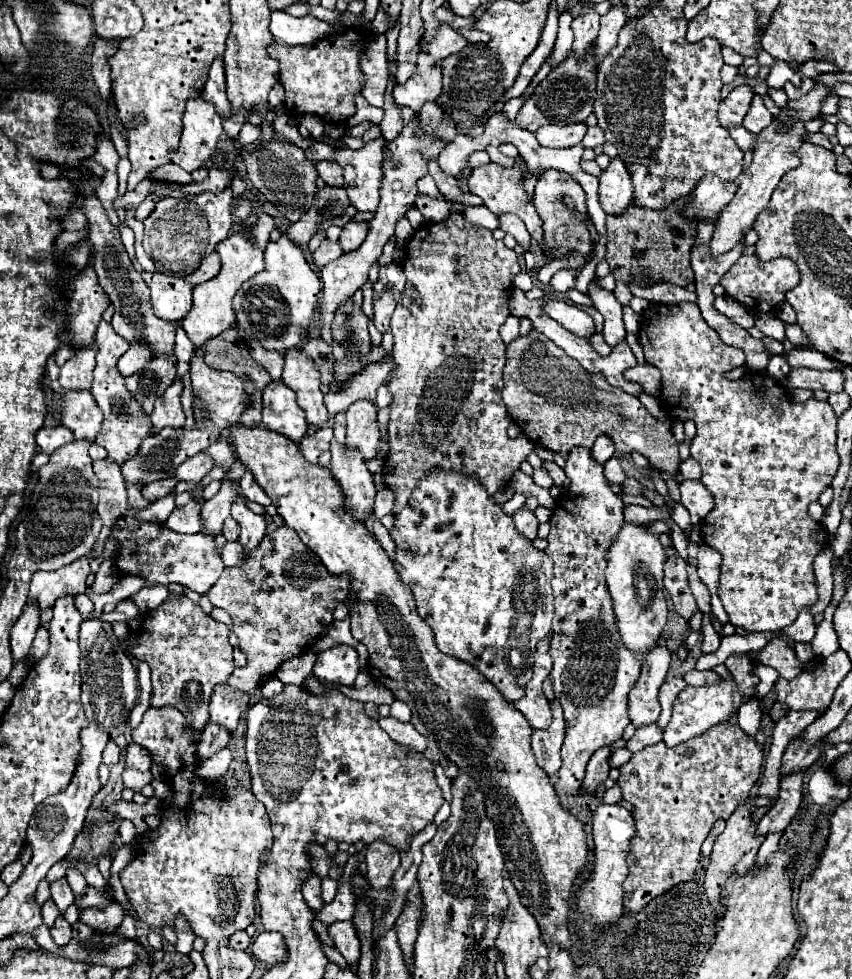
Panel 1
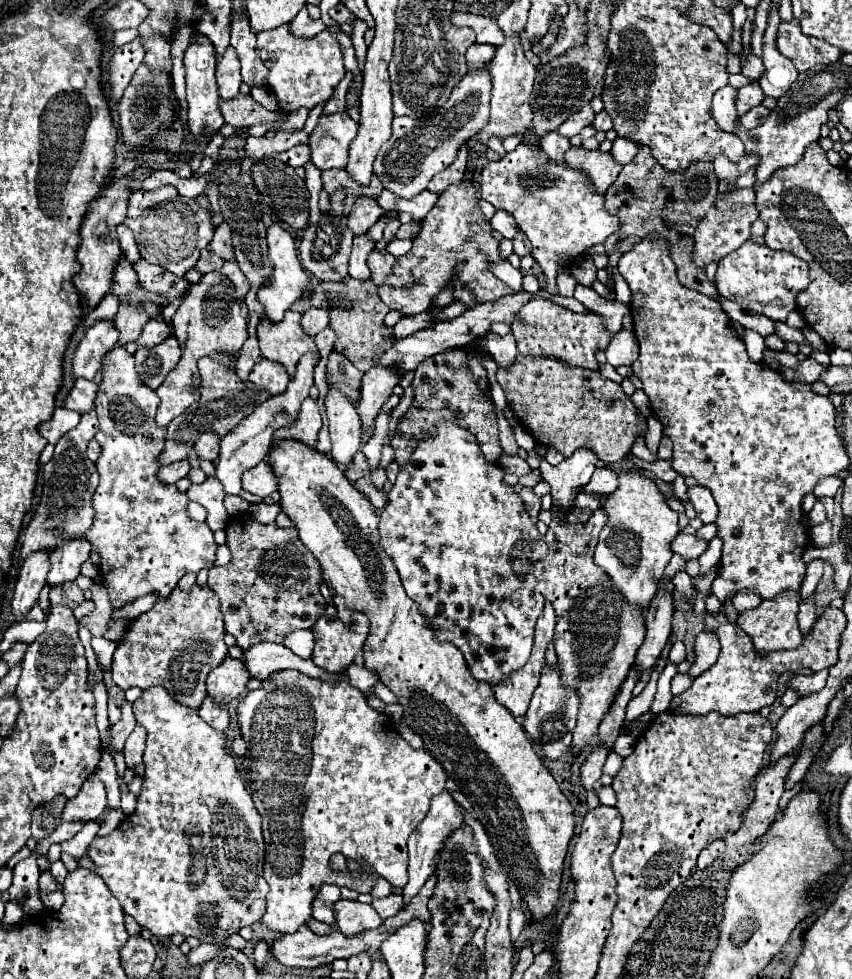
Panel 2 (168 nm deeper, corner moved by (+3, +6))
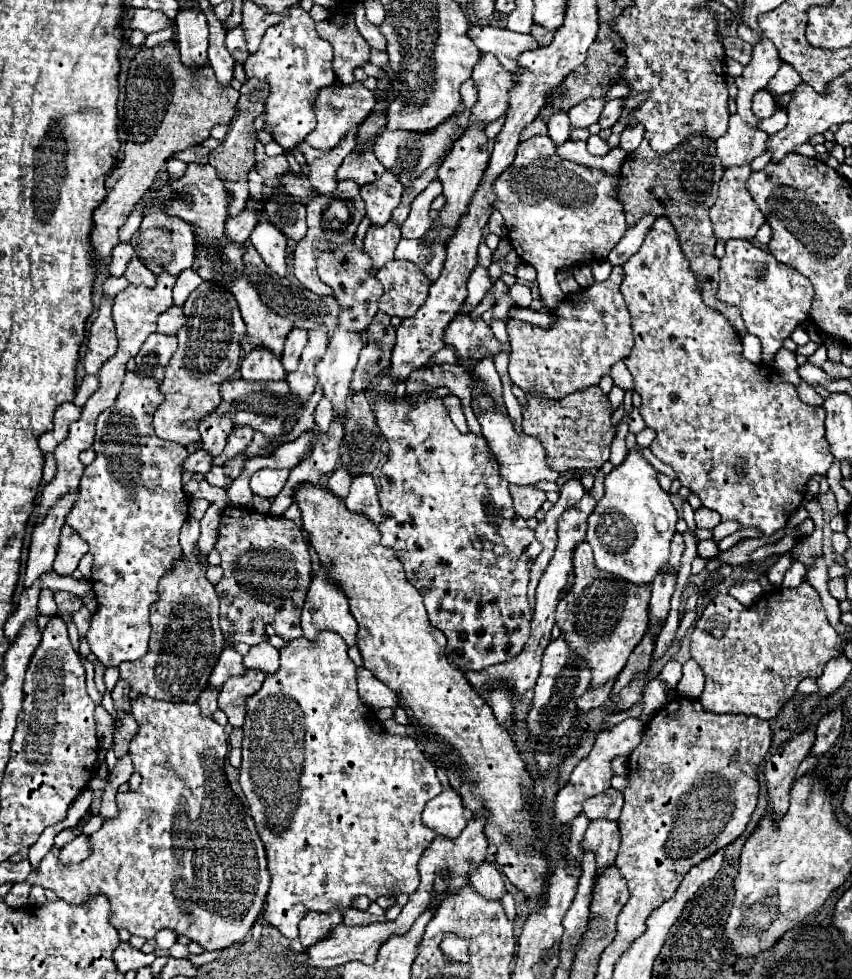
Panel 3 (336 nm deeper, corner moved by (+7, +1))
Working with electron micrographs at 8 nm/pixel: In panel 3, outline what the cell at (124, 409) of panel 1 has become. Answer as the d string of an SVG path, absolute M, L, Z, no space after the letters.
M126 373L116 403L96 419L96 459L86 467L80 481L80 499L74 505L74 511L66 517L66 523L90 545L94 557L92 589L98 601L98 611L92 615L86 641L104 667L118 667L124 661L134 661L146 655L150 639L148 613L150 605L158 599L158 581L182 553L178 535L182 523L188 519L188 497L182 491L180 475L188 451L184 445L156 437L152 417L162 401L164 395L160 395L158 381Z

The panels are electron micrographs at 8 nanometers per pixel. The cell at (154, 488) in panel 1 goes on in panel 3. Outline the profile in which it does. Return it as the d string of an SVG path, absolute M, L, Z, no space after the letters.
M196 449L196 453L192 453L190 459L186 459L184 469L190 469L192 473L206 475L212 469L212 455L206 449Z

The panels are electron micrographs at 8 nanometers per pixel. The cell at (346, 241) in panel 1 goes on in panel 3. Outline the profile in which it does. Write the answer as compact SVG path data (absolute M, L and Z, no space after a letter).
M384 171L380 179L362 187L360 193L366 203L366 215L372 219L372 223L384 225L390 221L392 211L400 203L402 191L404 187L394 171Z

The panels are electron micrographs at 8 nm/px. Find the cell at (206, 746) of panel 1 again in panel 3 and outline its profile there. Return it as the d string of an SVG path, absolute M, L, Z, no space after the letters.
M208 685L208 687L200 693L198 705L200 705L200 709L202 709L202 713L204 713L206 717L210 717L210 715L218 709L216 699L218 699L218 689L216 689L216 687L210 687L210 685Z

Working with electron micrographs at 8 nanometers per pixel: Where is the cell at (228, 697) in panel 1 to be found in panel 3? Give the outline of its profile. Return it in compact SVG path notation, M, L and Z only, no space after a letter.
M226 643L220 657L218 657L218 663L210 675L210 685L220 687L228 677L244 675L244 671L246 671L246 667L242 663L242 655L234 649L232 643Z

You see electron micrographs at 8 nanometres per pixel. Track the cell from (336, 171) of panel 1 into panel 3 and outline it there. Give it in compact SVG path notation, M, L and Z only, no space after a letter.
M354 81L350 85L330 85L330 87L324 87L316 101L314 101L314 111L316 111L316 129L308 135L306 143L314 149L322 149L322 151L328 151L328 149L334 149L346 135L346 131L350 127L356 127L364 121L364 117L372 111L376 103L376 97L370 89L366 89L362 83Z

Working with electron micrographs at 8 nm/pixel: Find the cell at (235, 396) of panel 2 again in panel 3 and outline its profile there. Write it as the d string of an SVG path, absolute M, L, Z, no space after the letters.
M230 379L226 383L220 385L220 395L222 395L222 403L216 411L232 415L232 419L236 419L236 425L252 425L254 431L262 431L268 437L278 437L282 435L284 429L284 421L296 411L300 399L290 393L290 387L284 381L246 381L246 379Z

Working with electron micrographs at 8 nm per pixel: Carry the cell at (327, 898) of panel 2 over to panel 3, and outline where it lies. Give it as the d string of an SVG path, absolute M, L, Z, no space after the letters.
M312 911L312 915L306 915L298 927L300 929L298 939L300 939L302 947L308 949L312 943L316 943L324 935L328 935L328 931L332 931L332 927L336 927L340 921L342 921L340 911L330 911L330 913L314 913Z

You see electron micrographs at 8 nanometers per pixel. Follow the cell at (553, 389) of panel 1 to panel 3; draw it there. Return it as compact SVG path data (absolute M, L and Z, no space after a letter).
M590 387L588 391L568 395L568 399L562 399L560 403L552 403L550 399L532 399L532 395L528 395L528 405L522 415L524 433L542 439L552 469L560 473L570 469L594 471L608 461L610 443L614 439L610 421L612 409L608 397L600 391L600 387Z

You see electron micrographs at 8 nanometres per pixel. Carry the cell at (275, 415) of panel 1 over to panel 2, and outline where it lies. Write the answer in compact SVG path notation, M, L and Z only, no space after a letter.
M260 358L256 362L256 366L250 372L250 382L254 382L258 388L266 388L266 392L270 396L278 396L286 390L290 378L286 374L286 370L282 366L276 366L274 362L268 362L264 358Z

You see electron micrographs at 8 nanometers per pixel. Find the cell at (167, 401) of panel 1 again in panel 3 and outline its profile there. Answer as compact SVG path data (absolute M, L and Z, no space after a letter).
M202 283L190 293L184 305L186 323L178 331L178 349L174 351L164 381L160 385L164 403L154 415L154 431L160 439L168 439L184 446L200 440L199 432L190 432L184 425L190 419L204 419L220 405L220 383L228 381L238 369L242 355L240 337L244 335L244 321L240 319L238 303L216 283Z

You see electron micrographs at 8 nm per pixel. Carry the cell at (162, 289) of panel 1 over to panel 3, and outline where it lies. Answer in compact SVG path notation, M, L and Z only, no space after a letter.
M132 257L132 259L130 259L124 277L126 277L130 283L134 283L134 285L154 287L154 283L156 283L156 281L154 281L156 275L154 275L146 265L142 265L142 261L140 261L138 257Z

